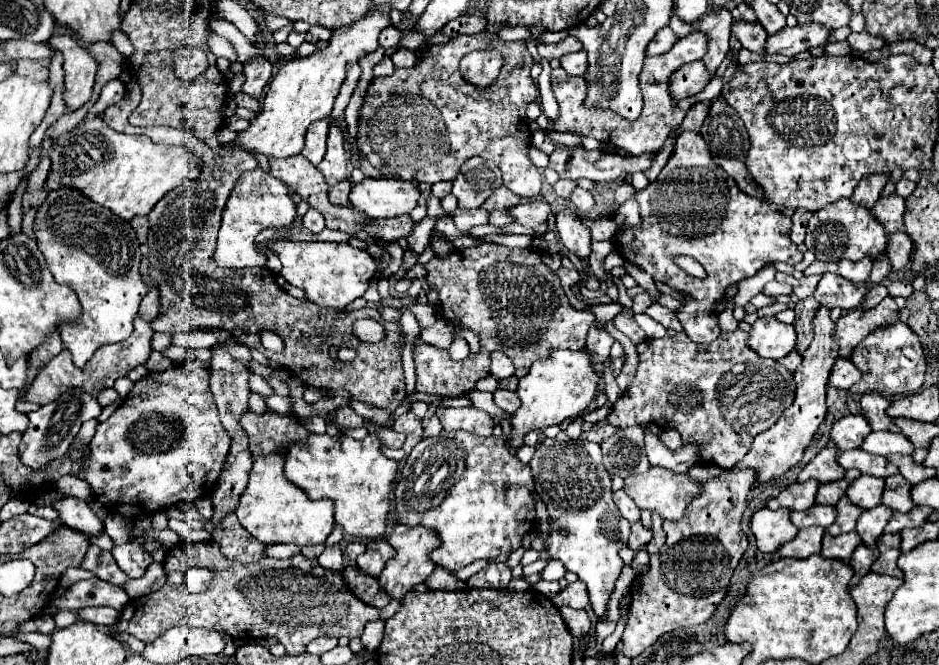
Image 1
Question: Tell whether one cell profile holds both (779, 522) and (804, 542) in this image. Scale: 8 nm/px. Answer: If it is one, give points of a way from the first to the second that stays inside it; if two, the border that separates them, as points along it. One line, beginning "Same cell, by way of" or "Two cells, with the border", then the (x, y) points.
Two cells, with the border (775, 554), (781, 545), (797, 536), (798, 530)

